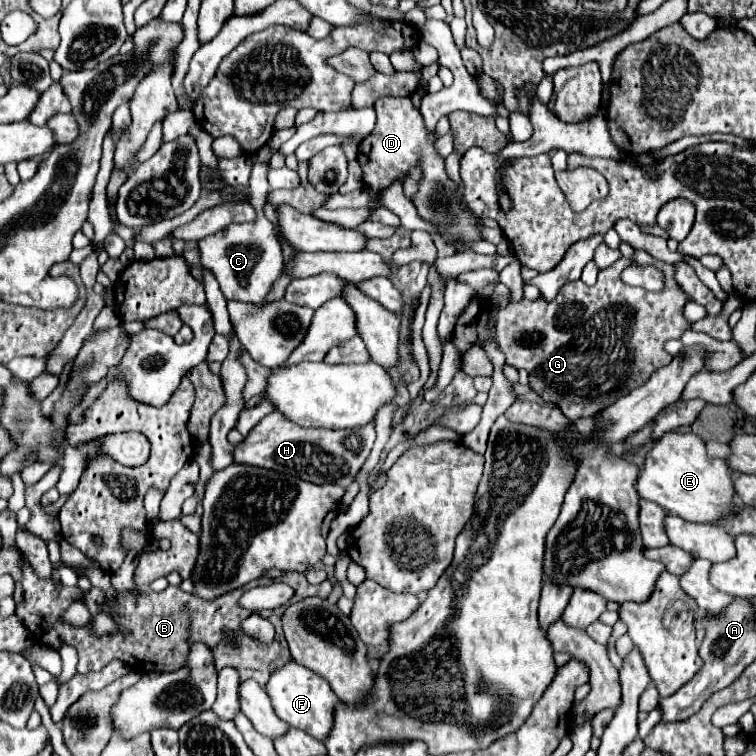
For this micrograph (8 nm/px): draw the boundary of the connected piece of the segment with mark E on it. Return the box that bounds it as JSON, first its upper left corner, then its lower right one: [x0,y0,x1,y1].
[636,433,734,523]

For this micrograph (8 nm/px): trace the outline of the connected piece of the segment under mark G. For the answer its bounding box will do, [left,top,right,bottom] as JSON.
[452,251,690,421]

